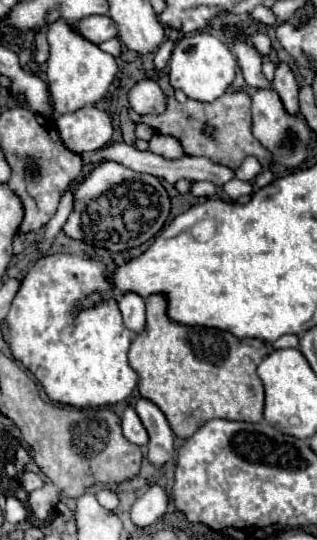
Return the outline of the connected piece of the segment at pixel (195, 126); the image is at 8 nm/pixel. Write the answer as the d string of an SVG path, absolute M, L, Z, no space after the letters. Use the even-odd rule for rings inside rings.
M227 92L227 94L219 96L213 102L197 102L197 100L187 98L185 104L179 104L175 98L167 98L167 110L163 114L157 114L157 116L145 114L145 116L141 116L141 122L147 124L147 126L151 126L157 134L169 134L169 136L177 138L181 142L183 152L187 156L205 156L211 162L227 166L231 170L237 170L247 156L255 156L261 162L261 166L269 166L271 164L271 152L265 146L261 146L261 142L251 132L251 98L249 98L247 92ZM205 126L215 128L215 134L213 136L203 134Z

